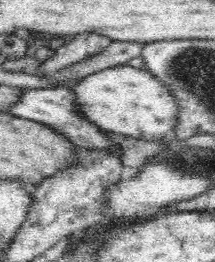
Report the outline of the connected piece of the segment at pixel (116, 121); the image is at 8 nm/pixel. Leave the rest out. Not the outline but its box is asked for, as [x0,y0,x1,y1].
[73,64,180,141]

